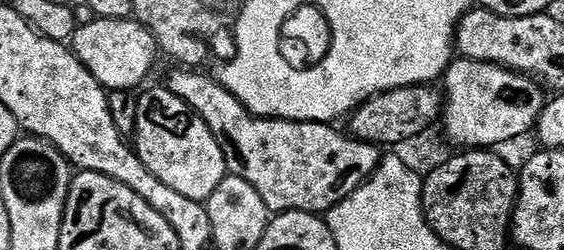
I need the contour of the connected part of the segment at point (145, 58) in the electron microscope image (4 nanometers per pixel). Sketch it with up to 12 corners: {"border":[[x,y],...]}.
{"border":[[136,19],[78,26],[71,50],[106,91],[136,90],[159,58]]}

